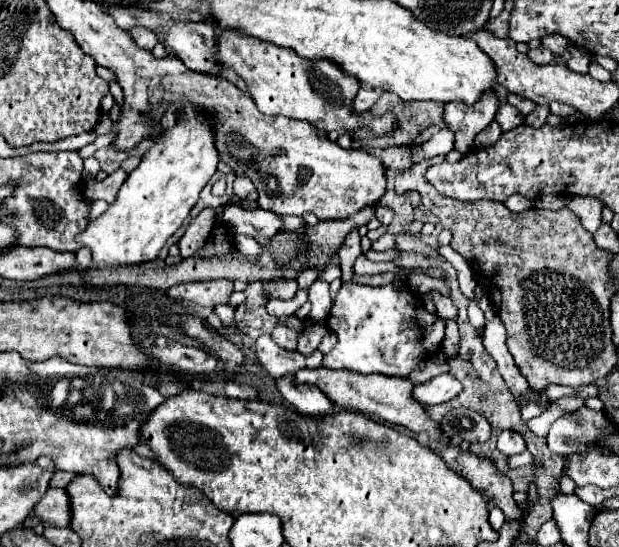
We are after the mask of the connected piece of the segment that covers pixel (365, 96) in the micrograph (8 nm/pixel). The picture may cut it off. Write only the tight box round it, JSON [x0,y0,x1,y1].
[353,88,379,112]

